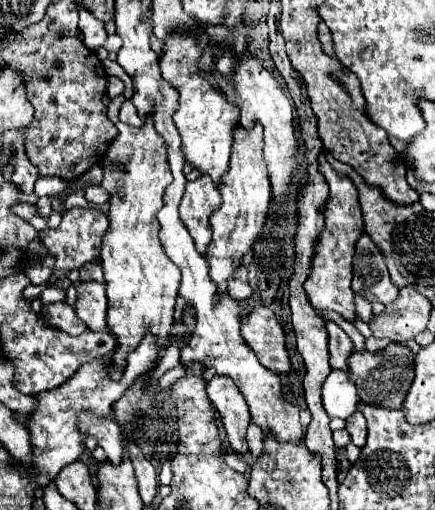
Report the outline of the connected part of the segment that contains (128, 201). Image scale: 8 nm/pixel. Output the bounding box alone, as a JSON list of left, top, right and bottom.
[101,116,179,380]

